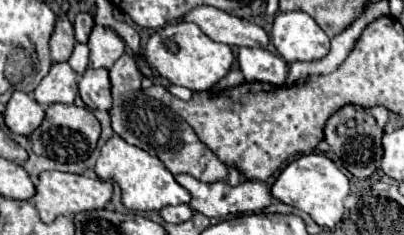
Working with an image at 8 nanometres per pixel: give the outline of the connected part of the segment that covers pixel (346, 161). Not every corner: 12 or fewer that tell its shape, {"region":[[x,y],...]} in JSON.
{"region":[[344,105],[324,139],[354,177],[382,159],[388,109]]}

